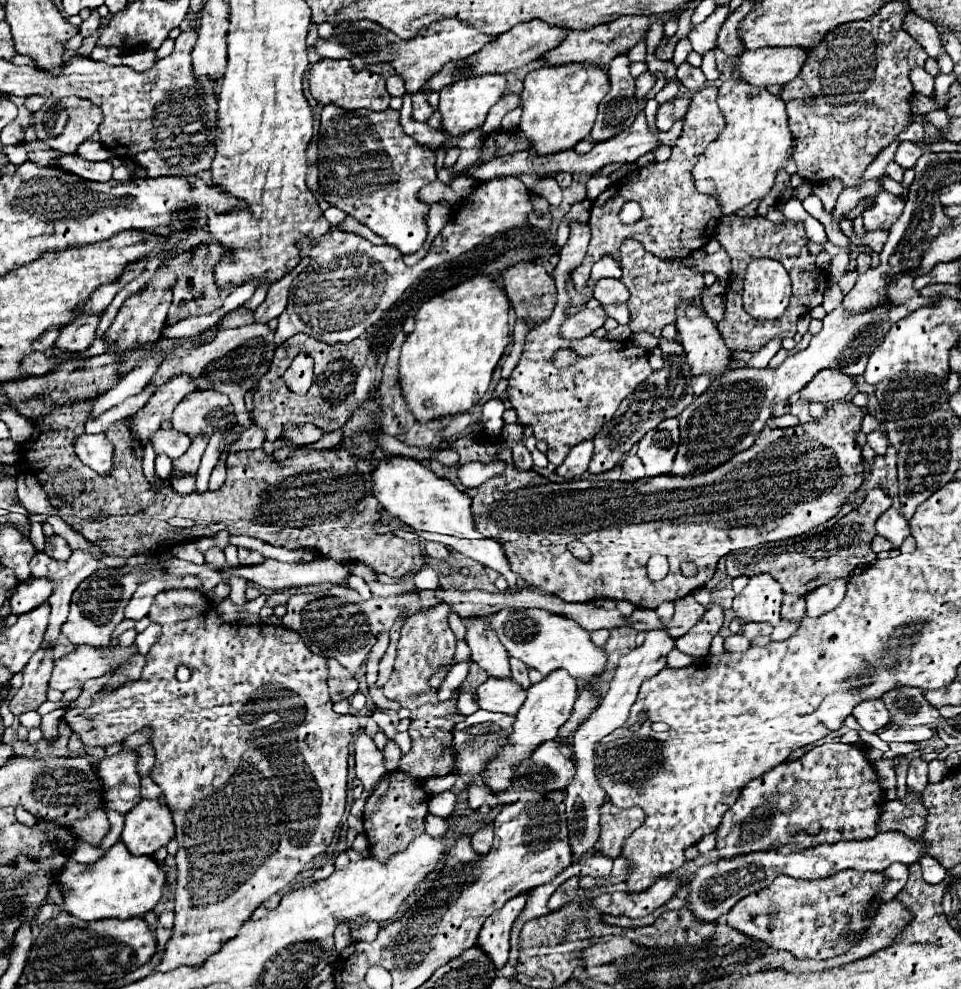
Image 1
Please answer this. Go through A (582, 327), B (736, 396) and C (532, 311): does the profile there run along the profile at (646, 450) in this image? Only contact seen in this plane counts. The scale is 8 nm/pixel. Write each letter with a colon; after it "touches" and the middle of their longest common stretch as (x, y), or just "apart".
A: apart
B: touches (677, 447)
C: apart

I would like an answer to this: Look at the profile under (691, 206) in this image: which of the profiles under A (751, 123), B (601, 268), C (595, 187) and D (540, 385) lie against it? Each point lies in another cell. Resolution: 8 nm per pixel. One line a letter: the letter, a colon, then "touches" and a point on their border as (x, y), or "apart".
A: touches (704, 151)
B: touches (597, 261)
C: touches (602, 192)
D: touches (585, 253)

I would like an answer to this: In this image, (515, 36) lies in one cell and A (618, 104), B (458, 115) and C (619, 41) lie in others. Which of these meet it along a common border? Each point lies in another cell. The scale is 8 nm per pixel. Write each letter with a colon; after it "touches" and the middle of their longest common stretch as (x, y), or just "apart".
A: apart
B: touches (471, 73)
C: touches (557, 45)

